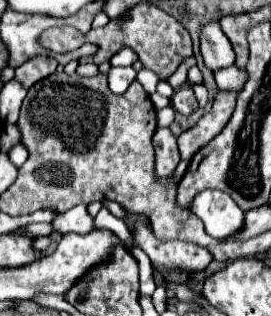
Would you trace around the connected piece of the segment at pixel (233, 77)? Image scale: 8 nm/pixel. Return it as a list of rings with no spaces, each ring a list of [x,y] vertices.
[[[222,68],[220,72],[214,72],[216,84],[220,90],[242,90],[246,82],[246,72],[234,68]]]

